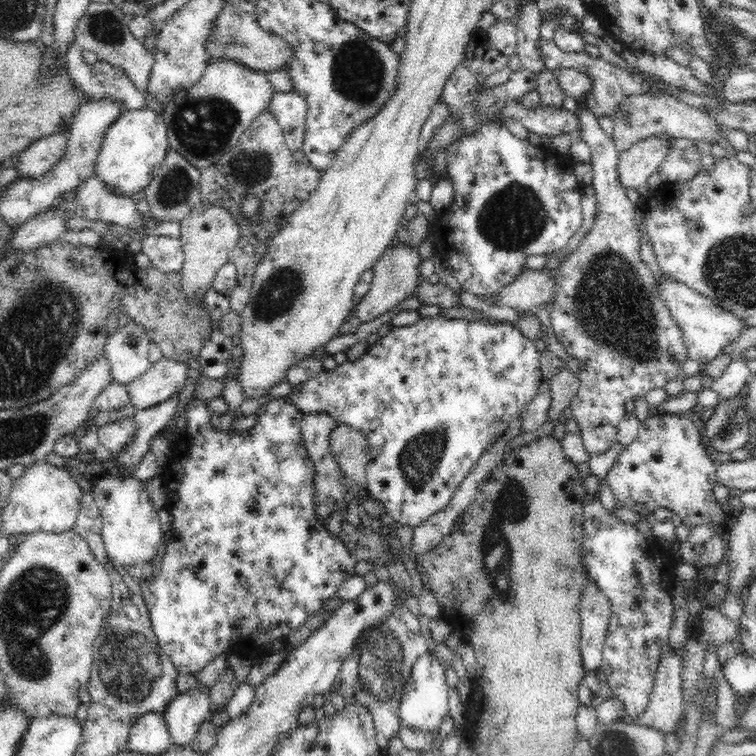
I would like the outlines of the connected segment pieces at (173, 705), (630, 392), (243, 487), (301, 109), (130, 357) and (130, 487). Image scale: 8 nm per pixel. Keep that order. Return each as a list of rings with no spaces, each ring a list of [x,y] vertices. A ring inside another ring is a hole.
[[[206,688],[176,695],[164,712],[172,747],[189,748],[198,729],[211,718],[211,714],[212,700]]]
[[[580,102],[576,110],[580,119],[580,138],[587,142],[592,151],[592,185],[598,199],[598,214],[590,232],[580,242],[576,251],[556,268],[555,297],[551,302],[550,325],[556,338],[566,349],[567,357],[576,358],[584,365],[577,373],[580,386],[576,398],[570,401],[572,416],[578,421],[585,450],[590,454],[604,454],[617,443],[616,435],[619,422],[626,415],[624,402],[639,399],[654,388],[672,380],[682,363],[688,358],[686,344],[680,327],[672,320],[665,308],[659,292],[658,281],[648,266],[641,260],[641,234],[637,232],[635,204],[628,199],[627,190],[618,181],[619,151],[614,141],[607,137],[600,127],[597,115]]]
[[[193,396],[193,399],[186,405],[185,412],[187,428],[180,431],[179,438],[170,447],[170,462],[164,468],[162,474],[166,493],[165,507],[174,517],[170,528],[165,553],[161,560],[160,573],[150,575],[139,580],[141,595],[146,601],[152,631],[160,643],[161,654],[168,656],[174,663],[178,673],[194,674],[200,673],[204,666],[216,660],[221,654],[230,650],[232,646],[240,644],[240,640],[250,642],[250,652],[268,654],[271,645],[276,640],[286,642],[288,636],[298,630],[300,626],[316,614],[322,606],[335,596],[336,591],[350,578],[354,576],[356,561],[350,556],[348,549],[339,537],[334,537],[326,529],[326,522],[320,520],[314,510],[315,486],[314,476],[316,470],[308,456],[308,451],[303,445],[301,437],[301,420],[304,413],[286,397],[270,400],[264,403],[257,411],[256,424],[246,432],[233,433],[230,430],[216,430],[211,423],[212,414],[209,411],[208,402],[200,401]],[[250,504],[256,504],[256,514],[250,514]]]
[[[278,92],[272,95],[268,108],[276,117],[291,152],[301,150],[305,135],[308,103],[297,92]]]
[[[131,318],[120,320],[120,326],[115,334],[108,336],[103,349],[114,382],[126,385],[150,368],[150,344],[152,341],[146,329],[136,325]]]
[[[134,475],[128,476],[105,476],[96,482],[93,489],[93,497],[100,509],[103,527],[101,535],[105,544],[105,549],[113,566],[139,566],[152,562],[152,558],[158,554],[158,546],[162,540],[162,529],[158,518],[158,510],[152,505],[148,492],[144,489],[145,482],[137,480]]]

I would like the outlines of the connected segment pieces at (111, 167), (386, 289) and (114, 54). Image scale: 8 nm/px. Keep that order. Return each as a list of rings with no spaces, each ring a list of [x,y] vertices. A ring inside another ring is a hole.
[[[150,107],[127,110],[108,126],[96,158],[94,175],[104,186],[111,186],[126,196],[144,191],[162,168],[170,149],[168,142],[167,126],[160,113]]]
[[[401,243],[396,247],[390,246],[382,252],[380,259],[372,267],[375,274],[372,278],[372,284],[370,284],[370,290],[354,308],[353,314],[360,318],[362,323],[382,316],[384,312],[390,312],[396,304],[414,294],[414,288],[418,286],[418,280],[420,280],[420,266],[423,262],[418,251],[418,249]]]
[[[111,1],[90,2],[86,6],[86,12],[80,16],[76,30],[75,41],[83,48],[96,53],[98,60],[109,62],[121,68],[130,77],[136,88],[144,93],[147,90],[148,79],[154,62],[153,52],[148,50],[137,39],[128,26],[127,16]]]

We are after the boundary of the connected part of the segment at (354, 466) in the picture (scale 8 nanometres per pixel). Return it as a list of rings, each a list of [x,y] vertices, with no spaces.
[[[338,424],[330,434],[329,454],[336,457],[346,479],[364,488],[367,483],[366,466],[370,460],[364,433],[348,425]]]

